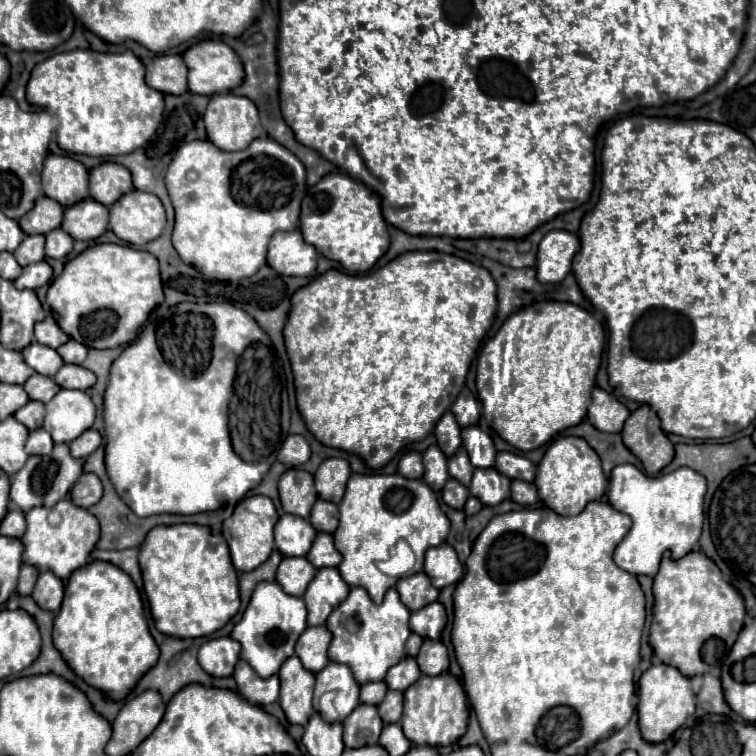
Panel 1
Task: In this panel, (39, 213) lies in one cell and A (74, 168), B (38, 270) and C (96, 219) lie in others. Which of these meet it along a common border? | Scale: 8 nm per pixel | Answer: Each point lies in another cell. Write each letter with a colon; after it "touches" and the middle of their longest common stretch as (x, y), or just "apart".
A: touches (54, 200)
B: apart
C: touches (63, 217)

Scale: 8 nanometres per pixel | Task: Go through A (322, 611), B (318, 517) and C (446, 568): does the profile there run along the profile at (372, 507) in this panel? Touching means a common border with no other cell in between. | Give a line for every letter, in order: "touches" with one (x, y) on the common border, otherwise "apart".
A: touches (342, 577)
B: touches (338, 519)
C: touches (427, 550)

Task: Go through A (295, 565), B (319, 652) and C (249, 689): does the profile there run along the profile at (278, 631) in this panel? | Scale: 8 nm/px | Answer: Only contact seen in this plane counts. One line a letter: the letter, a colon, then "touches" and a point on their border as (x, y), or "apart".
A: touches (286, 591)
B: touches (298, 639)
C: touches (254, 669)

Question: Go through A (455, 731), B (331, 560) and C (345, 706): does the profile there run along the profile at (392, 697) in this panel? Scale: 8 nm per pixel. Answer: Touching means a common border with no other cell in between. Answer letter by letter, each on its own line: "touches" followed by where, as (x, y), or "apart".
A: touches (402, 706)
B: apart
C: apart

